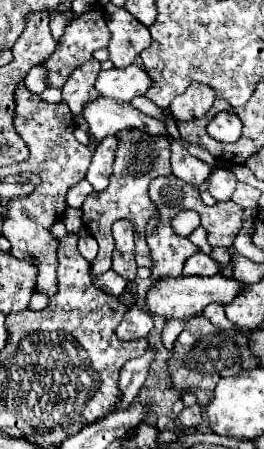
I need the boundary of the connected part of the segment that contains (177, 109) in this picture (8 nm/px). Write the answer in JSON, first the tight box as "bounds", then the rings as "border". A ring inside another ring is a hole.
{"bounds":[170,84,212,120],"border":[[[192,84],[188,92],[172,100],[170,112],[176,120],[196,120],[202,118],[212,104],[212,90],[204,88],[204,84]]]}

